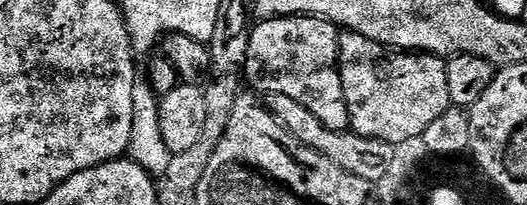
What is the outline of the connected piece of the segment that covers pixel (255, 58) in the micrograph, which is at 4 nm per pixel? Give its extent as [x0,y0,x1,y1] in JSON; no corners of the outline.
[245,16,350,131]

